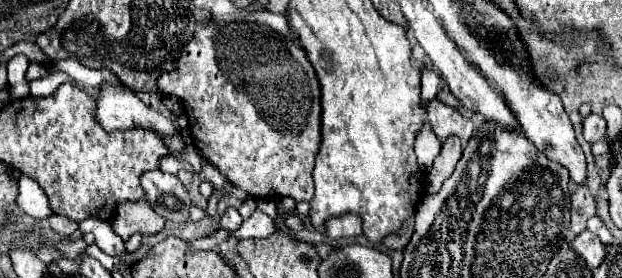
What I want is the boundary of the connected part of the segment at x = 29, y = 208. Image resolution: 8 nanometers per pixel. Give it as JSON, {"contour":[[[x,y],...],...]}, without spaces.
{"contour":[[[22,175],[18,179],[18,185],[20,185],[20,193],[16,203],[24,213],[38,219],[52,215],[52,211],[48,209],[48,197],[44,197],[44,191],[40,189],[40,185],[36,185],[36,181]]]}

